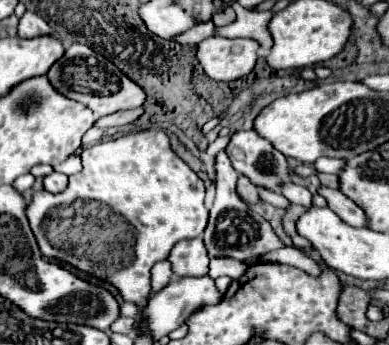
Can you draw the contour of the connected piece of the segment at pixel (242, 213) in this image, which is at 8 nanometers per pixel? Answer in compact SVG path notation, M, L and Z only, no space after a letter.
M220 150L216 154L216 198L210 208L210 220L204 232L204 244L208 248L210 256L230 256L236 260L246 260L250 256L264 256L270 250L276 250L284 246L280 238L274 234L272 226L256 212L252 212L236 194L236 178L238 174L234 172L226 150Z

